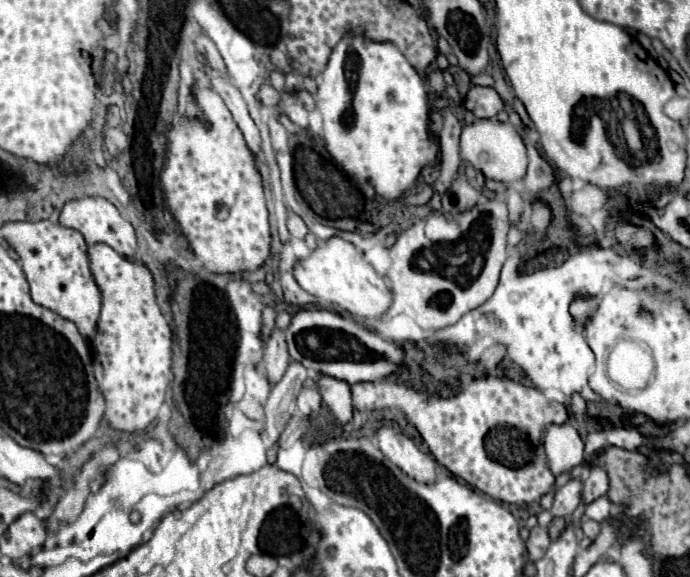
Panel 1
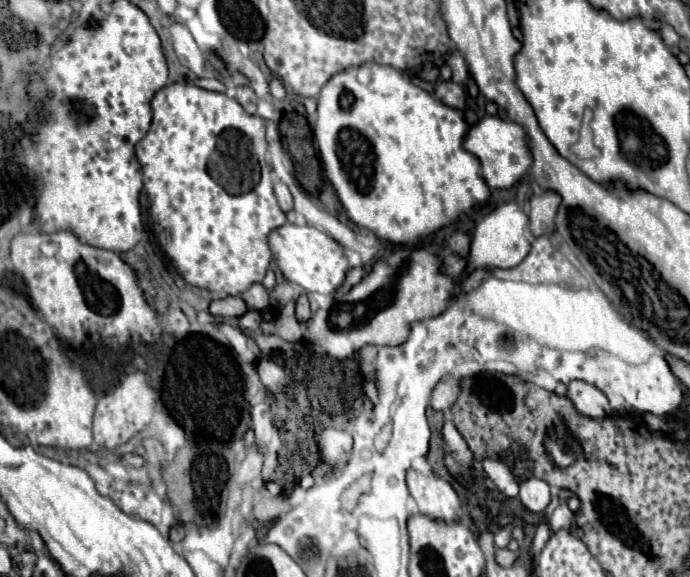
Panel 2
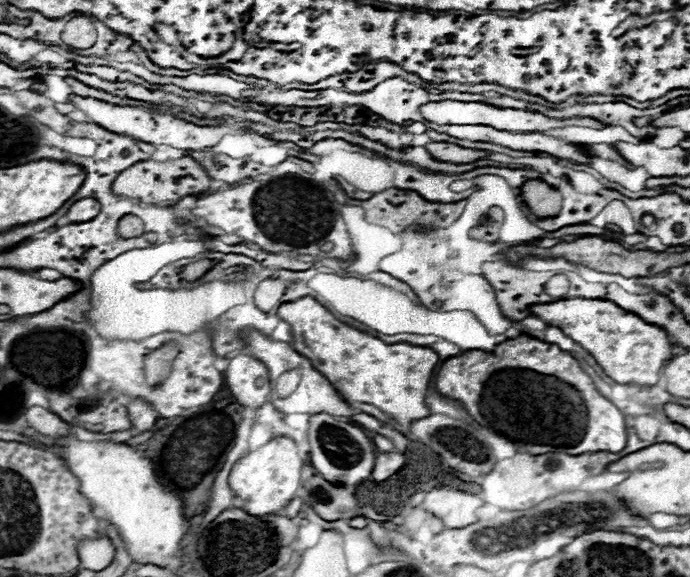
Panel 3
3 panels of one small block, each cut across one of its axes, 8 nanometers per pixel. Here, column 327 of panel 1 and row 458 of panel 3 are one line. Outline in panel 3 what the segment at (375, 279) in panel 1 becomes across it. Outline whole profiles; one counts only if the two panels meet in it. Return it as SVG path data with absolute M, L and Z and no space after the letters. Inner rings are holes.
M272 438L264 446L246 452L232 468L228 484L236 498L242 502L242 510L250 516L266 516L266 514L278 514L288 506L288 502L294 498L294 492L300 482L302 474L302 458L298 454L296 444L290 438Z

